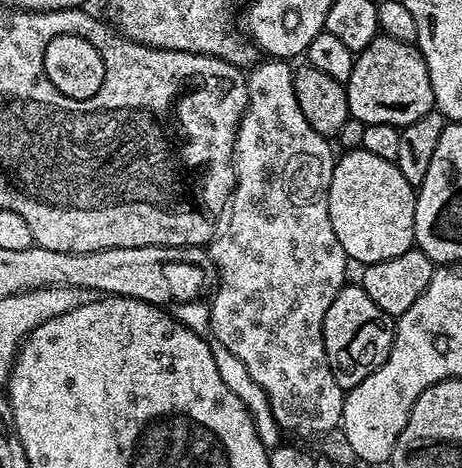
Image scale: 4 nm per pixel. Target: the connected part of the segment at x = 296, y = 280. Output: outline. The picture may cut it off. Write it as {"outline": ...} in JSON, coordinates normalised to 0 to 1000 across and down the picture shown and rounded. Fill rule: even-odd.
{"outline":[[[578,124],[554,135],[535,162],[535,233],[526,246],[526,259],[517,265],[517,284],[509,291],[509,404],[500,410],[496,451],[489,455],[489,462],[494,459],[491,489],[476,504],[472,498],[452,524],[457,556],[474,581],[474,605],[452,641],[457,716],[491,748],[513,756],[522,774],[530,774],[530,791],[539,791],[548,812],[565,825],[565,833],[574,833],[595,900],[604,904],[615,925],[641,923],[647,932],[697,936],[727,921],[742,895],[747,831],[729,825],[729,808],[721,808],[721,791],[703,756],[699,690],[703,688],[703,662],[721,654],[721,637],[729,637],[734,622],[753,605],[755,558],[738,517],[729,517],[729,500],[721,500],[721,474],[712,474],[712,415],[708,408],[712,389],[721,380],[729,325],[716,318],[719,301],[710,293],[686,286],[686,278],[677,278],[677,269],[660,261],[660,244],[652,244],[652,226],[643,226],[639,156],[632,139],[621,137],[628,135],[613,124]]]}

